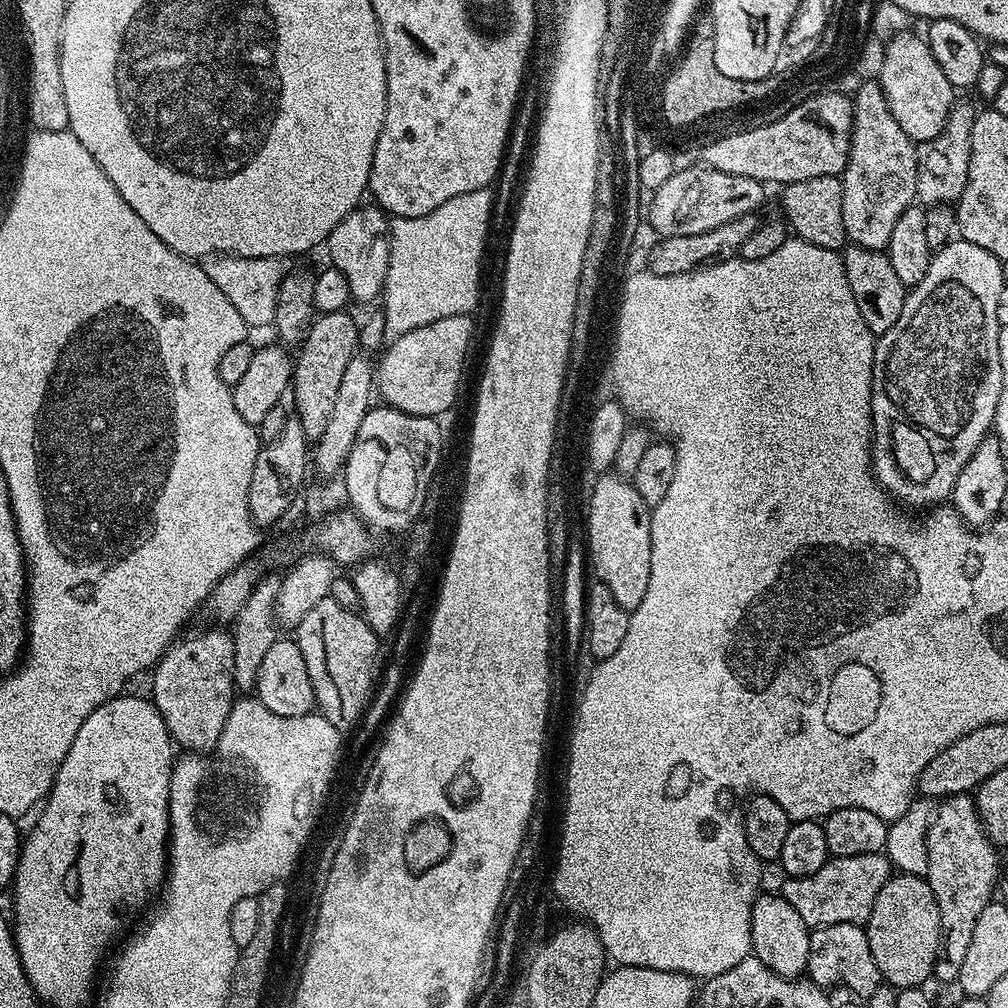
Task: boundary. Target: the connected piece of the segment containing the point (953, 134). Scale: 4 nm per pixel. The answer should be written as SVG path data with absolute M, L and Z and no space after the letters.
M960 102L953 103L940 135L916 144L916 194L921 205L951 205L959 200L960 195L966 190L970 170L970 134L976 113L975 107L971 108L970 105Z

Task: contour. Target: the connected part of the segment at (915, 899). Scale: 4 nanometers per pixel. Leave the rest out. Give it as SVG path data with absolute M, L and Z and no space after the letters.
M903 874L889 876L882 890L878 890L878 898L874 898L866 931L870 954L874 954L881 977L892 988L919 988L927 985L928 979L933 979L936 957L942 952L940 911L934 890L930 890L925 877Z

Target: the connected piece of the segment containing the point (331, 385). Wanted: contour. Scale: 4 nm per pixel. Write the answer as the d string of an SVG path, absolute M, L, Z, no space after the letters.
M348 310L319 313L305 331L303 341L299 345L300 353L295 353L294 356L290 400L296 403L295 419L299 420L305 437L312 442L318 442L322 434L326 434L330 414L334 414L334 402L338 399L338 389L342 387L342 377L346 374L346 365L350 363L350 358L357 356L360 348L358 320L355 320L350 313L351 311Z

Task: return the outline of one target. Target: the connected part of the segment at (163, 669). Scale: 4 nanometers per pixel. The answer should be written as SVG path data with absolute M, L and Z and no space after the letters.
M227 631L200 632L197 636L188 636L185 640L177 639L160 657L155 665L152 676L152 693L150 699L156 709L162 714L172 739L188 752L208 754L216 747L222 738L228 715L234 703L234 685L232 671L234 670L234 642Z

